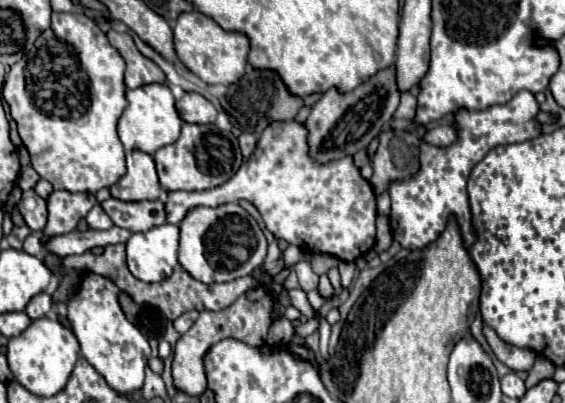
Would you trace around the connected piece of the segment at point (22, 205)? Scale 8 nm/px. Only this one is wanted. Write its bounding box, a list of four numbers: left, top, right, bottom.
[18,189,48,231]

